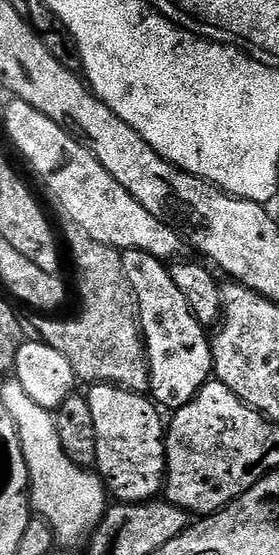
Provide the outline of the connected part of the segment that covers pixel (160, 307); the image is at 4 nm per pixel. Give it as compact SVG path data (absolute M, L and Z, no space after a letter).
M123 251L121 260L137 299L139 326L149 361L151 398L162 408L169 407L170 412L178 411L200 393L201 386L210 382L213 375L210 336L191 313L187 297L179 293L175 281L171 281L169 267L162 260L151 257L149 251Z

